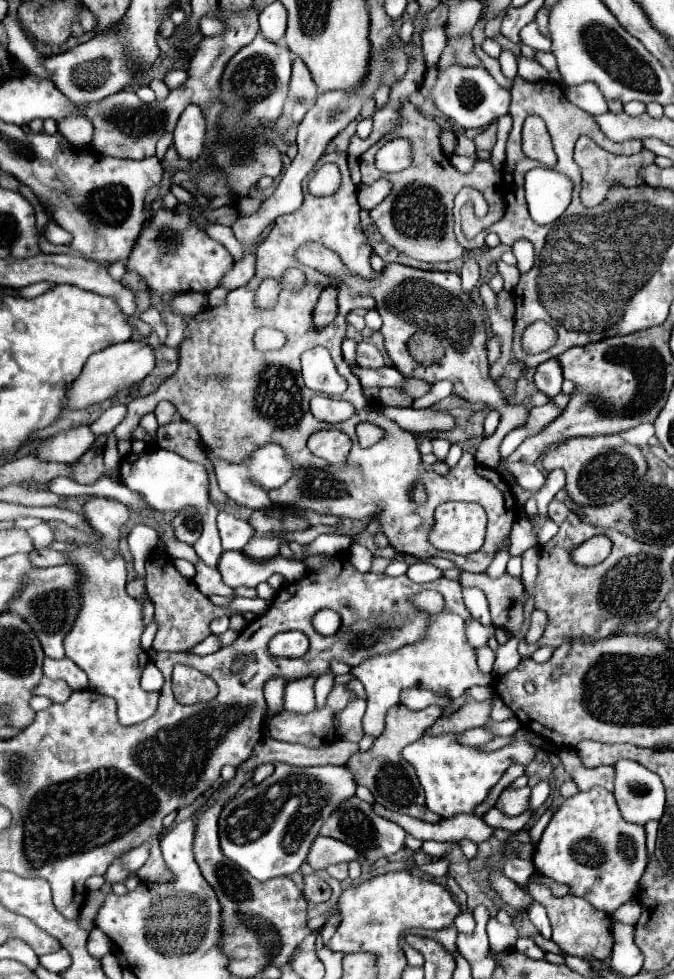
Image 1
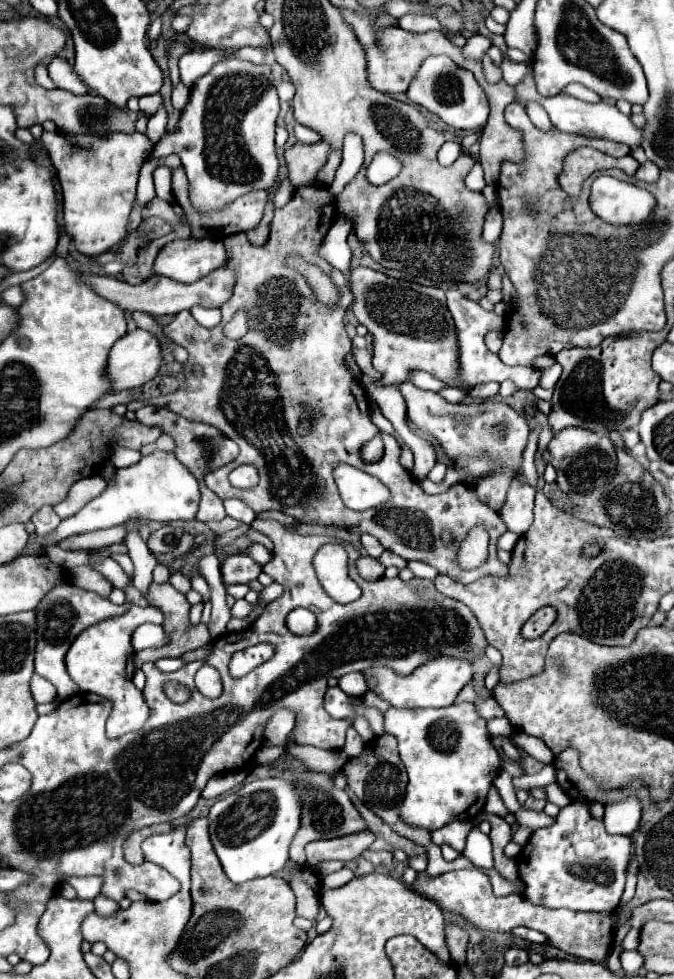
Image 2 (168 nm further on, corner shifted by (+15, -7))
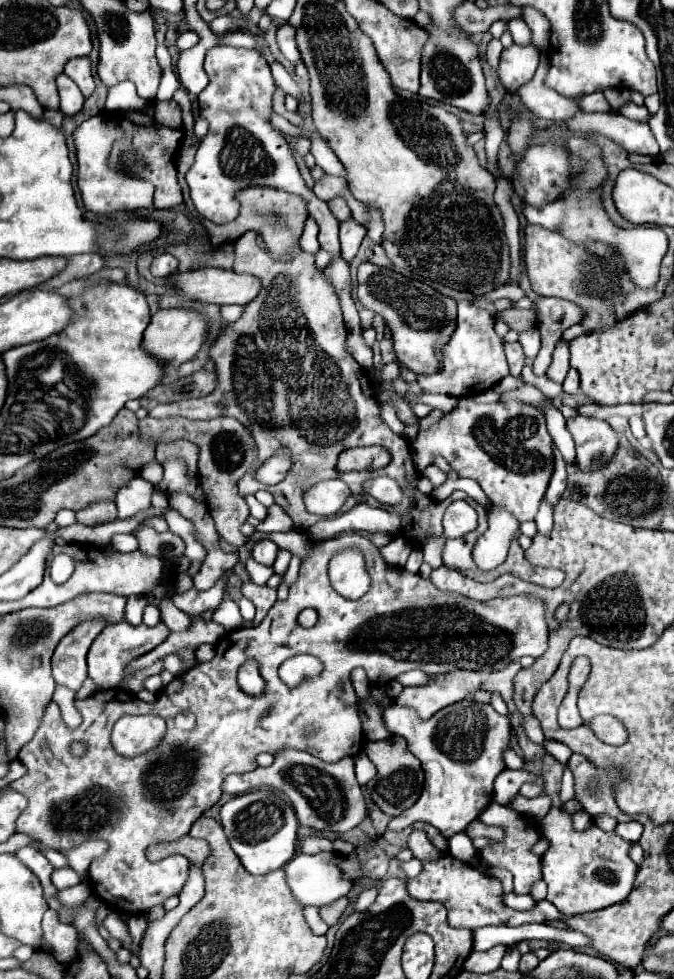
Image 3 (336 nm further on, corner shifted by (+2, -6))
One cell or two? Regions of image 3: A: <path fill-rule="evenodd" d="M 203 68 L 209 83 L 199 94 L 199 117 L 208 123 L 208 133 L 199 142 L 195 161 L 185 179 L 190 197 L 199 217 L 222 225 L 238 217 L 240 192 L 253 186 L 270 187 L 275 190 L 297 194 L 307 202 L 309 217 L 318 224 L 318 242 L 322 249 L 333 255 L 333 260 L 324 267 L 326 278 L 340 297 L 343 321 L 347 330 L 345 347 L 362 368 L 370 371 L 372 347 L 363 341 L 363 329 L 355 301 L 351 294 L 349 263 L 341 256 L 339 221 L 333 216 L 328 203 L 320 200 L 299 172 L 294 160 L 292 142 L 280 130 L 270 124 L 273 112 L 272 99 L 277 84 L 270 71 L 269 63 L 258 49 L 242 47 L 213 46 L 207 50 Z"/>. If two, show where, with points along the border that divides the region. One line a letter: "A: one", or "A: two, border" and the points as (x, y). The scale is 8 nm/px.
A: one

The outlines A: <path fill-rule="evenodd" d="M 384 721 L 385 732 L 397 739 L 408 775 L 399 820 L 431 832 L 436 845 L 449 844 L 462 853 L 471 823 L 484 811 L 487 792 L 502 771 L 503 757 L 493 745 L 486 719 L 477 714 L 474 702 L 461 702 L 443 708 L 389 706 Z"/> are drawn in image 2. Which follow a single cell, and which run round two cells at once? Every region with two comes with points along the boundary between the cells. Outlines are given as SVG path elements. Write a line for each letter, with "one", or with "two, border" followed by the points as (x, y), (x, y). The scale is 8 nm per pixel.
A: two, border (470, 823), (468, 821), (452, 820), (431, 832)

